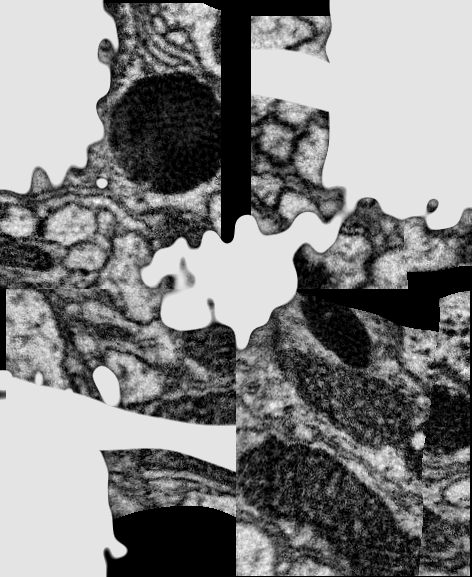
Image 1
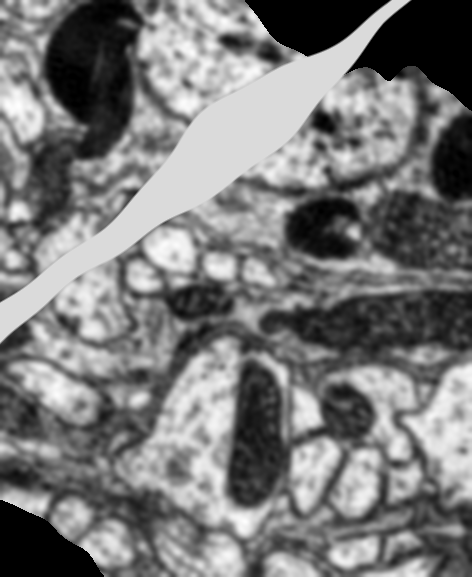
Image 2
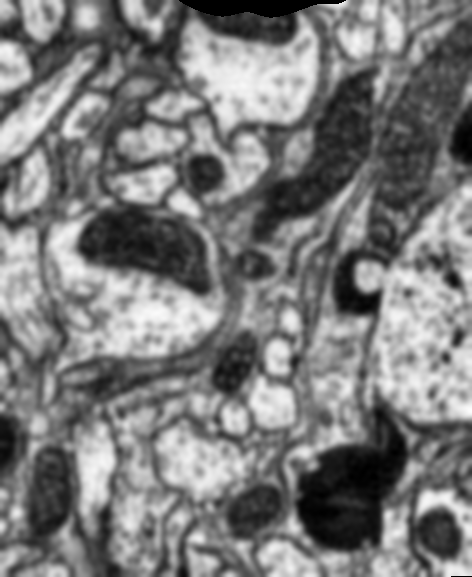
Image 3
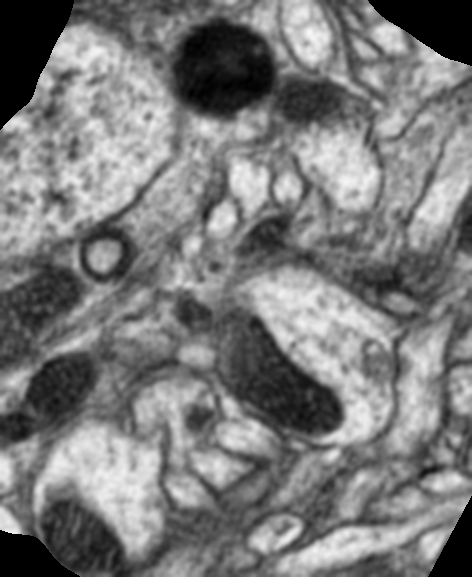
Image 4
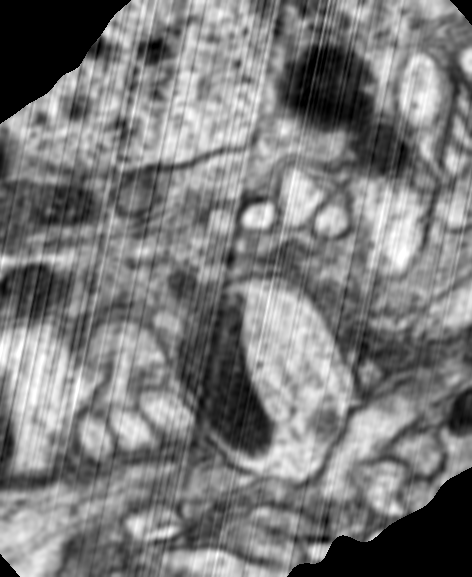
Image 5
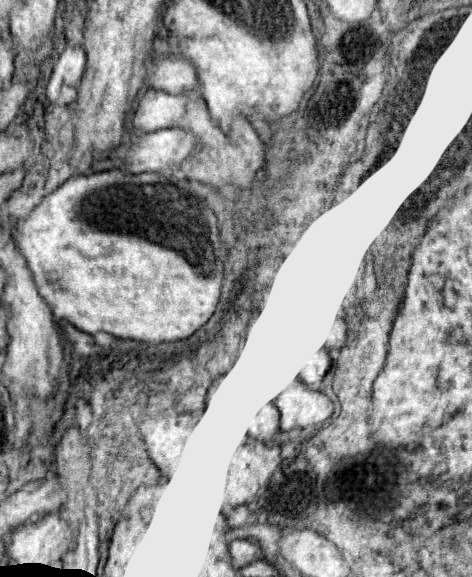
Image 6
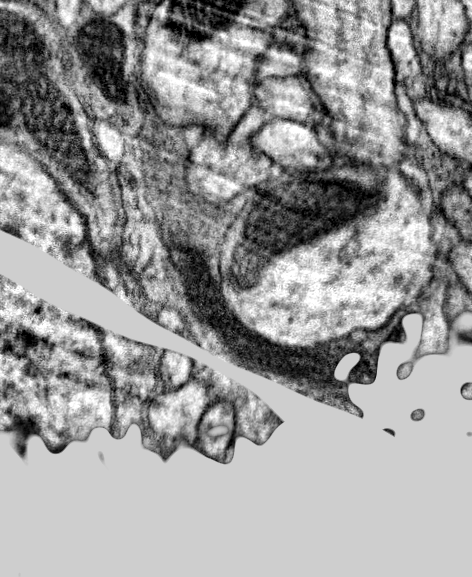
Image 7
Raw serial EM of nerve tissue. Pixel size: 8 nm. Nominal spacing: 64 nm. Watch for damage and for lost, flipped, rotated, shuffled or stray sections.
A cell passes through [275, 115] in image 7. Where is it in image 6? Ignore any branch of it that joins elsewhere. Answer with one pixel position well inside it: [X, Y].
[156, 111]

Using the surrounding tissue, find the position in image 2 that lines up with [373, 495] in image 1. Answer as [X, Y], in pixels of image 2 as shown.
[369, 297]

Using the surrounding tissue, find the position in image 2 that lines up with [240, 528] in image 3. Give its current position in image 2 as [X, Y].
[40, 165]

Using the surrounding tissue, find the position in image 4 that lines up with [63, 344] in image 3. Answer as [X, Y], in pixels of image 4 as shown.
[404, 341]

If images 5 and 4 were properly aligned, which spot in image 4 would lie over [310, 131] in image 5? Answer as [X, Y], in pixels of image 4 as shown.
[226, 115]

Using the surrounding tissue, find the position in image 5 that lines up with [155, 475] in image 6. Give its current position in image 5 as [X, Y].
[434, 223]

